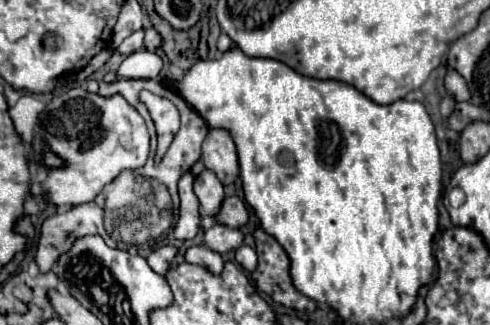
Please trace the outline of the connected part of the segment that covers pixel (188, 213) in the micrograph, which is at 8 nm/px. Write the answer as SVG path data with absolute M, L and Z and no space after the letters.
M187 171L181 179L179 179L179 219L177 225L173 229L175 239L193 239L197 235L199 223L201 223L201 215L199 215L199 201L193 193L193 175L191 171Z

